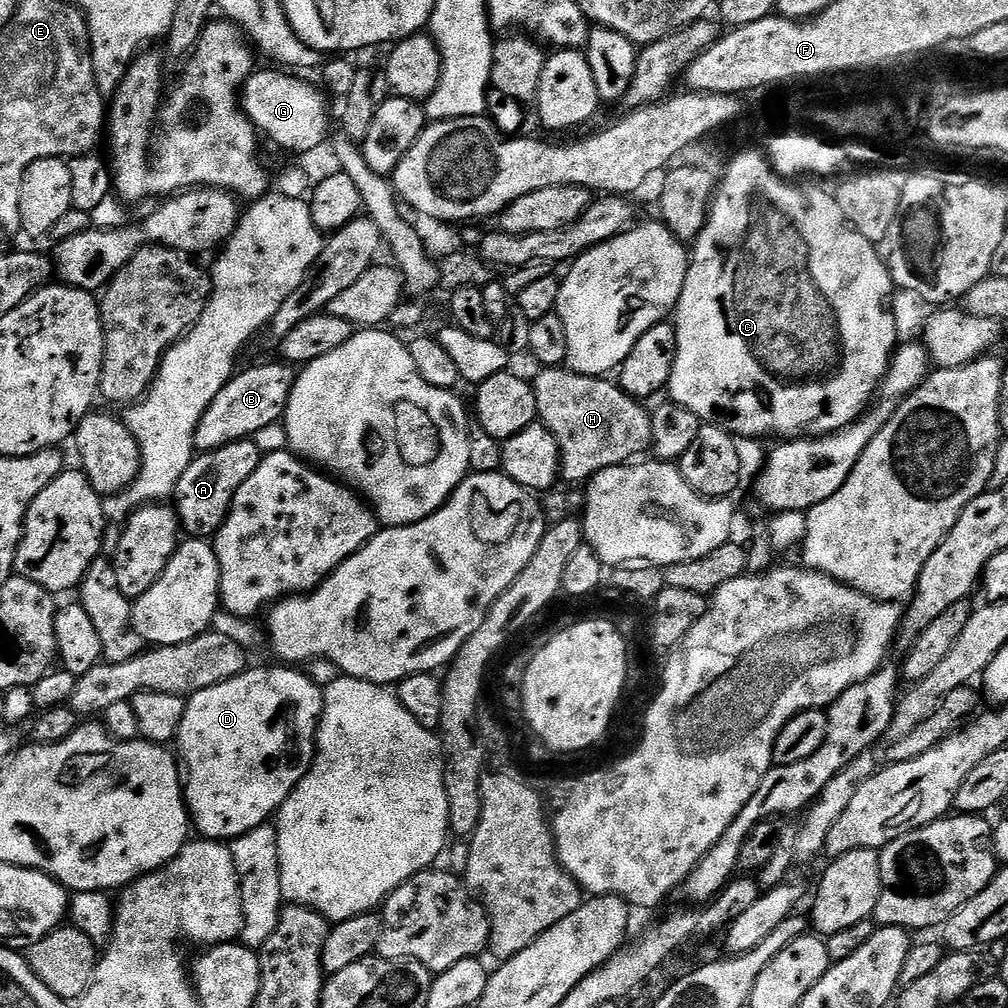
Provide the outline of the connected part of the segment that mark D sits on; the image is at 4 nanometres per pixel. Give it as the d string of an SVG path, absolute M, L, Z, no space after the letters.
M252 666L249 667L248 671L230 678L230 682L222 682L218 686L198 690L193 696L187 697L182 714L182 726L176 735L174 748L177 748L175 751L178 753L178 763L182 769L184 805L188 808L188 815L195 831L197 828L200 831L197 833L203 839L231 842L237 840L242 834L269 823L270 817L279 812L288 795L294 790L294 786L298 786L300 779L312 769L312 758L316 754L316 731L320 729L320 716L324 712L324 693L321 685L315 684L303 671L292 666L280 667L284 668L256 668L256 666Z

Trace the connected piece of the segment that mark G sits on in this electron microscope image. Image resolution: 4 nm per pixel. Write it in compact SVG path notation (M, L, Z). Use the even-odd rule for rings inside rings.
M284 70L276 71L278 72L253 71L242 89L244 113L252 119L253 126L263 135L265 132L278 147L285 148L288 152L312 152L328 136L328 104L324 101L325 93L319 87L316 89L314 85L299 80L299 75L289 74Z

